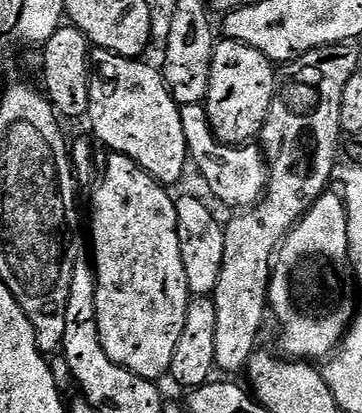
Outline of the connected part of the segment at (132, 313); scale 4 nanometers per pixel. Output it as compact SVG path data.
M116 153L106 154L105 164L101 167L101 176L97 179L97 184L93 187L93 255L91 254L91 262L93 265L93 271L97 274L97 292L95 293L95 313L97 314L97 320L99 321L99 341L103 345L103 349L107 353L107 357L111 357L111 361L115 361L121 367L126 367L131 373L135 373L139 377L144 379L152 379L154 381L160 380L160 375L163 377L169 375L169 366L171 361L175 357L175 349L179 345L179 337L183 333L183 325L185 324L185 318L187 317L187 309L191 302L191 296L189 293L189 286L187 285L187 273L183 273L183 257L181 256L181 250L179 249L179 233L177 232L177 204L174 196L169 196L164 186L158 183L157 180L152 179L151 176L146 173L143 168L135 161L131 161L125 155L119 155Z

